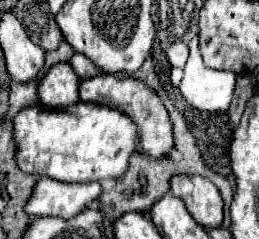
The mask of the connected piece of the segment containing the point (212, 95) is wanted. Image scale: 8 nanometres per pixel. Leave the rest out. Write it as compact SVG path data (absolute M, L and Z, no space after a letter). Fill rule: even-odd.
M192 38L188 42L188 50L190 50L190 56L184 66L180 94L186 98L188 104L192 104L198 110L226 112L232 100L238 74L212 70L204 66L198 50L198 38Z

